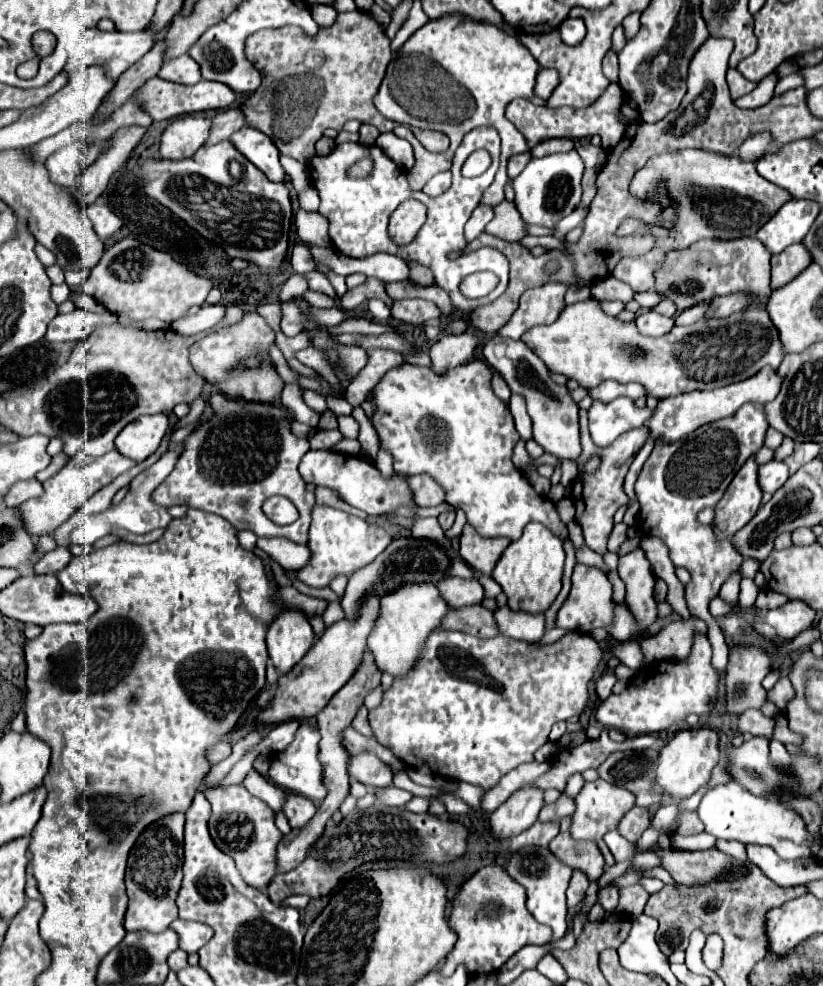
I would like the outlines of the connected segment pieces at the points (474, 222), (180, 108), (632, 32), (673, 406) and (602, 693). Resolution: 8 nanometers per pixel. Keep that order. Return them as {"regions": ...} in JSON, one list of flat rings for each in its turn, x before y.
{"regions":[[[478,206,478,208,472,212,472,216,470,216,470,220,468,220,466,228,464,228,466,240,472,242,476,236,480,236,480,232,482,232,484,226,492,220,492,216,494,216,492,206]],[[158,76,146,80,136,96,134,96,142,110,154,120,168,120,168,118,174,118,174,116,180,116,180,114,192,114,192,112,204,112,204,110,218,110,218,108,228,108,234,104,236,96,232,92,232,88,220,84,220,82,208,82,208,80,200,80,198,84,194,86,184,86,184,84,176,84,176,82,168,82,168,80,162,80]],[[634,12,634,14,626,16,624,22,622,22,622,26,624,26,624,36,626,36,626,40,630,40,630,36,636,36,636,32,638,32,638,28,640,28,640,12]],[[762,368,756,376,752,376,752,380,742,380,736,384,728,384,722,388,714,388,714,390,696,390,696,392,688,392,688,394,680,394,674,398,662,398,652,414,652,420,648,420,648,424,644,424,648,428,648,438,654,442,676,442,682,436,694,432,696,428,700,428,702,424,710,424,716,422,720,418,728,418,732,414,736,414,736,410,742,404,760,404,764,406,766,402,774,400,780,392,782,386,782,376,776,374,776,370,772,368]],[[612,672,608,674,602,674,598,680,596,680,596,694,600,698,600,702,604,702,610,694,612,694,612,686,616,684,616,676]]]}

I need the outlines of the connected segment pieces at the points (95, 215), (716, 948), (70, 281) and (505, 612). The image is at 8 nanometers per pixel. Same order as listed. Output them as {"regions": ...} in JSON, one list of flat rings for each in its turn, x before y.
{"regions":[[[92,204,92,206,88,206,86,208,86,216,92,220,94,230,96,230,96,234,102,240,110,238,122,226,122,220,108,206,104,206,104,204]],[[710,934,706,938,706,946,702,950,702,960,710,970,716,970,722,960,722,938,718,934]],[[70,270,70,272,66,272,66,284,68,284,70,288,80,286,80,284,84,284,84,280,88,280,88,276,90,276,88,270,80,270,80,272]],[[500,606,492,612,496,616,496,624,500,624,500,634,512,636,516,640,524,640,524,642,536,642,544,636,544,616,542,614,528,614,528,612,512,612,508,606]]]}

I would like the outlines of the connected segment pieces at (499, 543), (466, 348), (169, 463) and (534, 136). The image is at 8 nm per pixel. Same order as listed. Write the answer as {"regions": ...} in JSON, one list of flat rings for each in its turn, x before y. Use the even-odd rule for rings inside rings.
{"regions":[[[466,524,460,536,460,556,472,570,492,574,508,544,508,538,482,538,470,524]],[[446,334,436,344,430,346,430,358,432,358,432,370,434,372,446,372,448,368,456,368,464,362,468,362,476,350,478,336,472,334]],[[168,450,166,454,160,456,158,462,154,462,150,468,146,468,144,472,140,472,128,486,128,492,124,496,124,500,114,506,114,508,108,508,106,512,102,514,96,514,96,516,90,516,86,524,82,524,80,528,76,528,72,534,70,534,70,544,80,544,80,546,92,546,98,538,110,534,112,528,124,528,132,534,146,534,150,530,156,530,156,528,166,528,168,522,172,520,172,516,166,512,166,508,158,506,152,502,152,492,156,490,156,486,174,470,176,466,176,460,180,458,180,452,182,450]],[[610,84,606,88,606,92,602,94,602,98,584,110,568,108,568,106,548,108,548,106,536,106,528,100,512,100,512,104,508,104,508,108,506,108,506,116,522,132,522,136,528,140,530,148,534,148,536,144,540,144,546,138,590,138,590,136,598,134,602,138,602,148,610,150,618,144,618,140,624,134,624,124,618,118,622,102,624,102,622,88,618,84]]]}

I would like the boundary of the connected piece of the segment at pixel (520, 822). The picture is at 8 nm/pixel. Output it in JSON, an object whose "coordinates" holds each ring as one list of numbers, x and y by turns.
{"coordinates":[[532,786,514,792,498,810,492,812,492,836,496,840,508,840,530,828,538,820,538,812,544,806,542,794,542,790]]}

